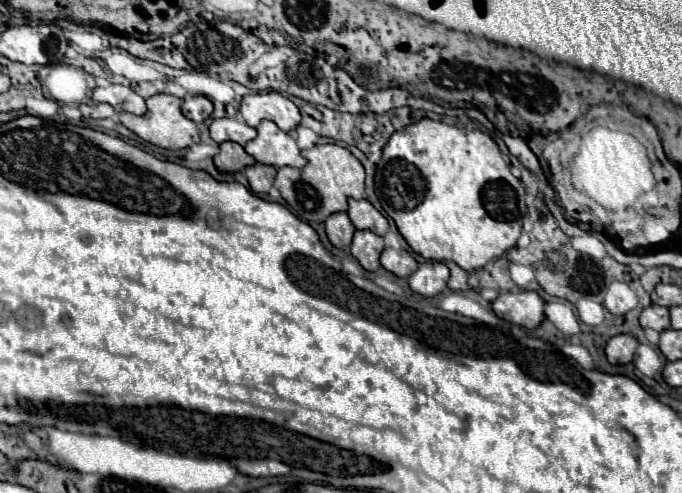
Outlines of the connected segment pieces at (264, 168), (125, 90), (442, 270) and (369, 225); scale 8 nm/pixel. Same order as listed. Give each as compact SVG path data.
M255 163L255 165L251 165L251 167L245 167L243 173L245 173L247 181L249 181L249 187L251 187L255 193L267 193L267 191L273 187L277 169L271 167L271 165Z
M109 85L109 87L95 87L91 99L95 103L109 103L115 111L127 111L133 115L143 115L145 99L137 95L131 87L125 85Z
M433 261L433 263L423 263L415 273L407 277L409 287L423 295L423 297L435 297L439 295L449 281L449 269L445 263Z
M349 199L347 213L349 213L351 223L357 229L369 229L369 231L373 231L377 235L385 235L387 229L389 229L387 219L367 199L361 199L361 201Z

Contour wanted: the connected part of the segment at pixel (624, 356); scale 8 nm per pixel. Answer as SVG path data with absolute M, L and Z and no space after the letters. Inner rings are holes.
M615 335L609 339L607 347L605 347L605 355L607 355L607 361L609 363L631 363L633 359L633 353L637 349L639 341L633 337L633 335Z

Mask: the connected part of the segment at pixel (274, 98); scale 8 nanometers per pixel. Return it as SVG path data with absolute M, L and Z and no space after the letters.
M277 91L245 95L239 111L249 127L257 127L263 119L269 119L275 121L281 131L291 131L301 123L297 105Z

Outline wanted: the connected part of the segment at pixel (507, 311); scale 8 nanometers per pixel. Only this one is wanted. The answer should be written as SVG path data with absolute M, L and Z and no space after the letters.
M535 291L501 293L501 297L491 303L491 307L497 313L497 317L527 329L539 327L541 321L545 319L545 311L543 311L545 301Z

